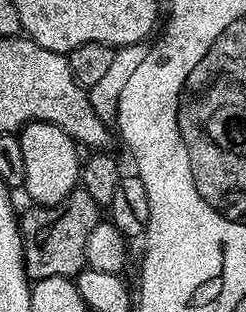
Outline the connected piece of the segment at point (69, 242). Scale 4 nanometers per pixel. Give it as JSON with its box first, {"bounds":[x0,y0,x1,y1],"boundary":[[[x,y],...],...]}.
{"bounds":[23,188,102,280],"boundary":[[[77,188],[53,213],[56,215],[48,226],[48,234],[44,234],[43,209],[32,208],[25,218],[23,215],[24,269],[27,270],[29,279],[35,280],[46,276],[72,278],[85,269],[88,261],[86,240],[90,240],[90,232],[94,232],[94,228],[102,220],[100,213],[102,207],[95,202],[94,197],[83,188]]]}

